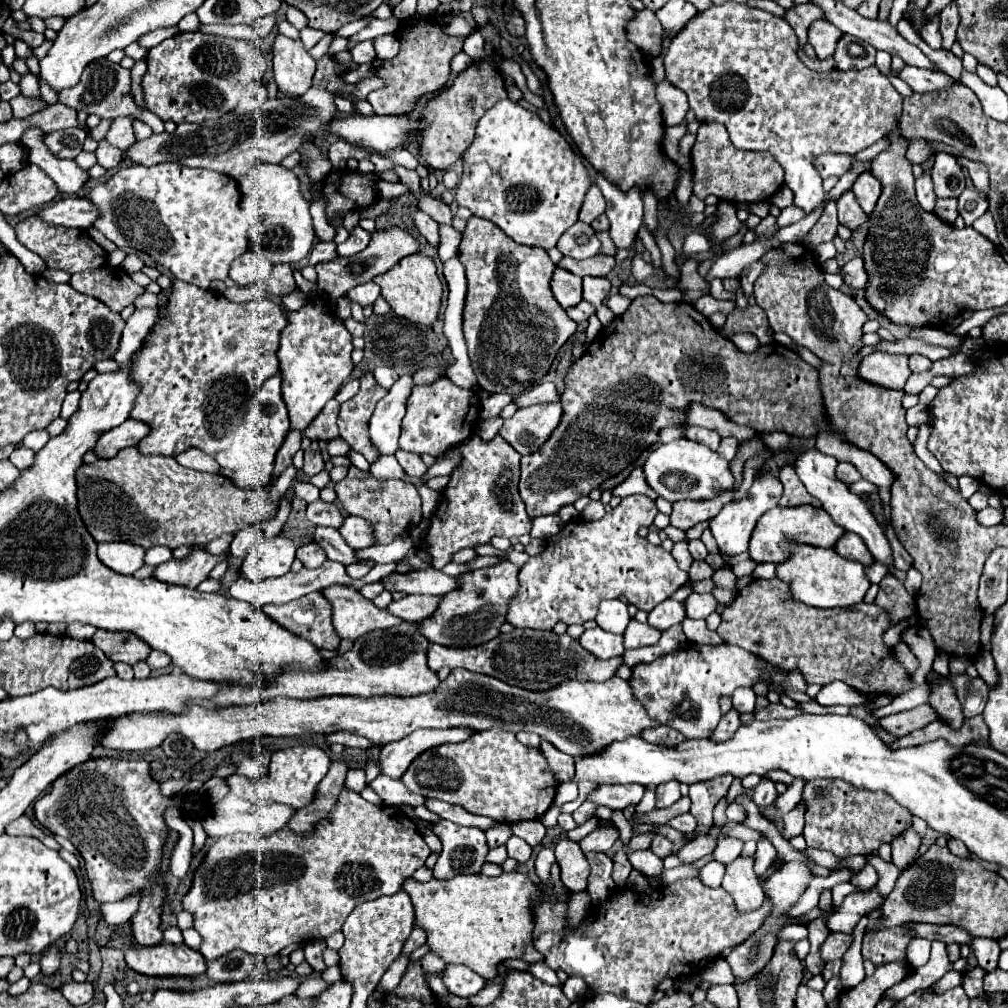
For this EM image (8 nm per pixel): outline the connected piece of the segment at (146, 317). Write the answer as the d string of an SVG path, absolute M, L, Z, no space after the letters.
M157 307L135 309L135 313L127 319L119 351L113 355L113 359L117 363L121 363L125 367L131 361L131 355L141 347L143 339L149 335L149 331L155 325L157 317L159 317L159 309Z

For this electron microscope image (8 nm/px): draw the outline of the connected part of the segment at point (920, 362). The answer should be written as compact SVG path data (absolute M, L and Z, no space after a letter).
M911 355L911 357L909 357L909 367L911 367L913 373L929 371L931 365L933 365L933 363L931 363L927 357L923 357L923 355Z

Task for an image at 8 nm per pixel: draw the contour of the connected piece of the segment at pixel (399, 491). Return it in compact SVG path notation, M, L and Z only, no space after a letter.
M351 465L349 475L335 485L335 493L349 515L359 515L373 525L377 543L391 543L395 537L409 535L421 521L421 499L417 487L403 483L401 479L375 479L371 473L363 473Z

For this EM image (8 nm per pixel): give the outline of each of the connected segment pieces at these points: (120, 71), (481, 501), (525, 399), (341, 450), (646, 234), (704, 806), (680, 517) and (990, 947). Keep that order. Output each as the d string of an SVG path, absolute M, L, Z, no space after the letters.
M109 59L91 61L85 67L79 83L73 89L63 89L61 93L57 93L59 103L67 105L73 111L85 111L87 115L99 115L101 119L117 119L117 117L133 115L139 121L145 121L153 129L153 135L163 133L165 131L163 121L155 113L147 113L147 109L139 109L133 103L133 97L131 97L131 75L129 73L131 73L129 69L123 69L121 65L111 63Z
M473 435L461 445L461 453L463 463L451 473L449 485L441 493L441 505L435 509L421 543L421 549L431 557L435 569L443 569L459 549L485 545L495 535L511 539L531 531L531 517L517 491L521 455L499 435L489 443Z
M541 383L513 399L517 407L529 407L533 403L547 403L547 401L559 401L559 393L553 383Z
M337 437L337 439L331 439L331 441L329 441L327 451L329 451L331 457L333 457L333 455L347 455L347 453L349 453L349 445L347 445L341 437Z
M642 224L638 232L638 238L642 241L646 250L651 254L652 266L655 268L661 268L662 259L660 249L655 241L655 238L651 232Z
M721 775L711 781L695 783L689 787L689 799L691 799L691 815L697 819L697 829L703 831L713 825L713 809L715 805L727 795L729 787L733 783L733 777Z
M721 493L721 497L715 497L711 501L677 501L673 503L673 513L671 513L671 525L687 531L695 527L697 523L711 521L725 503L733 499L733 493Z
M973 939L973 941L969 941L969 947L971 947L973 955L977 957L977 963L985 971L997 969L997 957L999 957L1001 949L995 939Z

